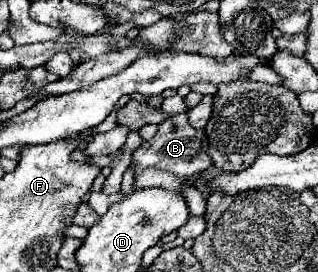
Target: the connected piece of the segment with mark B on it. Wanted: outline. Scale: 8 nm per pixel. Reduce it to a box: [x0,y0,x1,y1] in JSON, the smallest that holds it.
[133,113,213,179]

